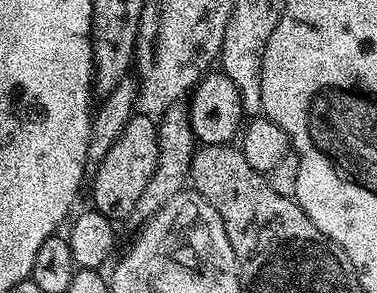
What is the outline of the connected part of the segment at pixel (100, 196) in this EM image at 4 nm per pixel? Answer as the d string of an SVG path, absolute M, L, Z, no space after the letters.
M136 112L122 130L122 134L114 141L113 147L101 162L94 166L96 175L91 175L91 205L102 216L113 220L127 219L134 212L134 204L142 197L146 184L154 176L154 168L158 164L158 125L155 117Z

